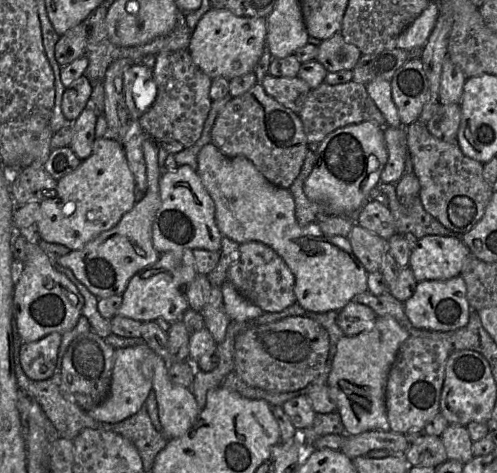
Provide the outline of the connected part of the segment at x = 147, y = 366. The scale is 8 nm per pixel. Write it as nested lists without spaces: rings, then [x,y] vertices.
[[[145,343],[117,348],[113,355],[111,383],[107,397],[87,414],[99,422],[118,423],[135,414],[152,390],[156,353]]]

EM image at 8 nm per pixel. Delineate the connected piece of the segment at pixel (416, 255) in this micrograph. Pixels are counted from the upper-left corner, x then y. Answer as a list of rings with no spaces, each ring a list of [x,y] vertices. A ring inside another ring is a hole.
[[[426,235],[418,239],[416,247],[411,250],[409,267],[417,282],[424,280],[447,280],[460,275],[464,261],[472,253],[459,237]]]

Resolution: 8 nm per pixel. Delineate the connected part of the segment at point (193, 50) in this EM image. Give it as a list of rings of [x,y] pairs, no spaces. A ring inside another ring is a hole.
[[[211,8],[199,20],[192,32],[188,52],[193,62],[211,79],[223,77],[230,81],[235,77],[254,71],[265,48],[266,36],[267,18],[240,17],[229,10]]]

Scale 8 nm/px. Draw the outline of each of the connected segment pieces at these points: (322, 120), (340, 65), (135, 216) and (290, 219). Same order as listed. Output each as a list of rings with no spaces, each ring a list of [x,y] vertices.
[[[352,80],[337,85],[323,82],[311,89],[298,116],[302,121],[308,143],[320,143],[329,133],[339,128],[365,121],[376,123],[380,127],[389,127],[386,126],[383,114],[367,93],[365,85]]]
[[[340,32],[318,45],[318,54],[315,60],[321,63],[328,72],[351,70],[354,68],[362,53],[347,43]]]
[[[146,137],[142,147],[148,182],[145,197],[124,214],[113,228],[101,233],[81,250],[71,250],[68,254],[52,260],[69,268],[98,299],[122,295],[130,279],[141,269],[155,263],[160,257],[152,239],[152,224],[160,207],[161,172],[158,166],[158,144],[150,137]]]
[[[213,143],[206,144],[198,153],[197,173],[215,204],[215,220],[223,236],[242,244],[261,242],[271,247],[285,261],[295,276],[294,294],[296,302],[307,311],[339,311],[353,297],[368,291],[367,271],[352,251],[347,237],[327,236],[317,222],[301,226],[295,216],[295,202],[290,189],[269,182],[244,156],[228,157]]]

